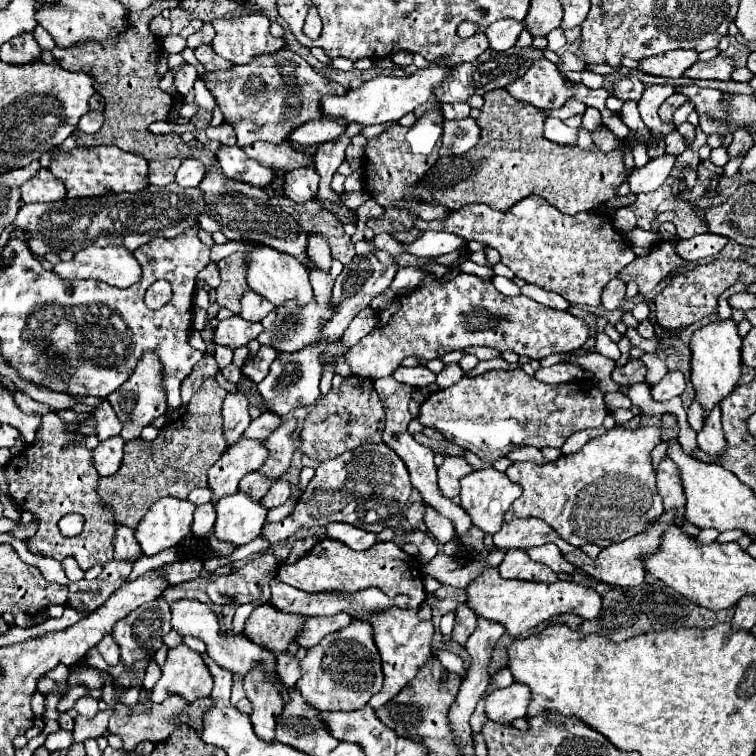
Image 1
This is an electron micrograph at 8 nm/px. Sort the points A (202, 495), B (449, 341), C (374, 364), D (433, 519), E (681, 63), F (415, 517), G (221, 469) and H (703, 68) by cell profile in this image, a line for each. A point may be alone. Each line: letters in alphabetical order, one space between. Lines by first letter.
A
B C
D
E
F
G
H

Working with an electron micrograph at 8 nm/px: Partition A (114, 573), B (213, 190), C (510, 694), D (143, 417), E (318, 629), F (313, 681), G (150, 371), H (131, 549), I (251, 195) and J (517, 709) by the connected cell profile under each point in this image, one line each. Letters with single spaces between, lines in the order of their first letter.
A
B I
C J
D G
E
F
H

